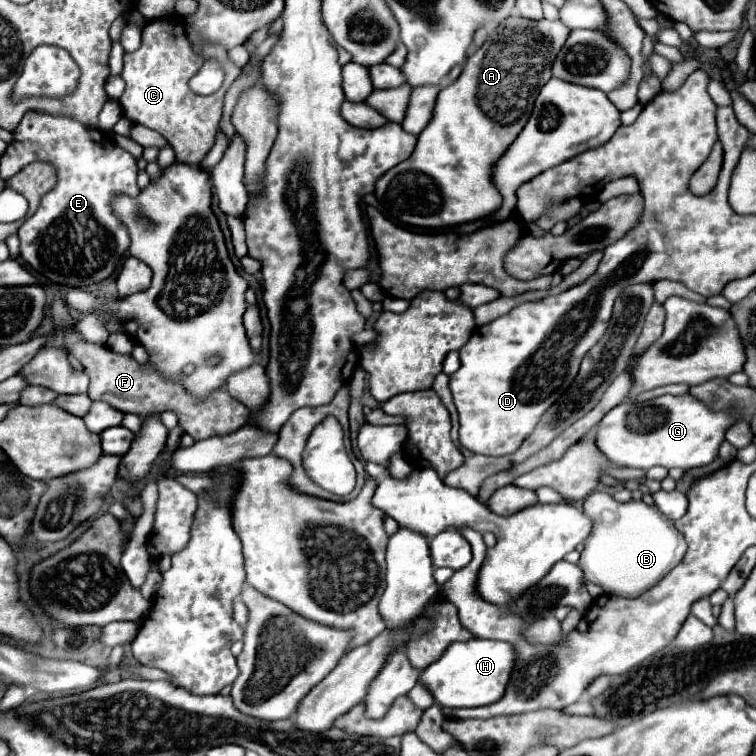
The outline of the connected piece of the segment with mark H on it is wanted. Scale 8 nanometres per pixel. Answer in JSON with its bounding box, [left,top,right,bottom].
[419,639,515,707]

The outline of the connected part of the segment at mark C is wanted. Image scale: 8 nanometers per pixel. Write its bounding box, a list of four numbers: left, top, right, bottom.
[119,16,241,163]

